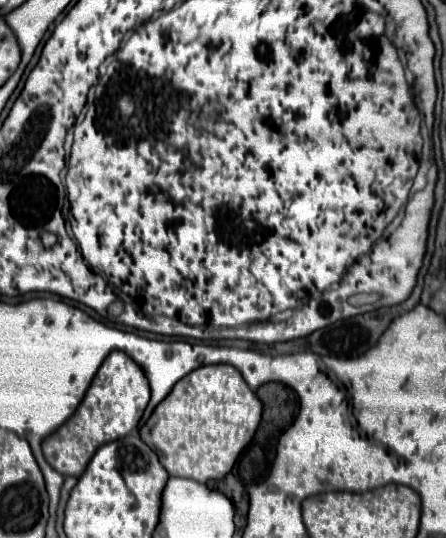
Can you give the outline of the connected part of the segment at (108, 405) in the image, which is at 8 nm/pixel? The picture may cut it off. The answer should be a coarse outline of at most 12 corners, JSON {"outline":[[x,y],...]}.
{"outline":[[118,350],[76,412],[44,438],[56,472],[78,478],[102,444],[138,426],[150,386]]}

